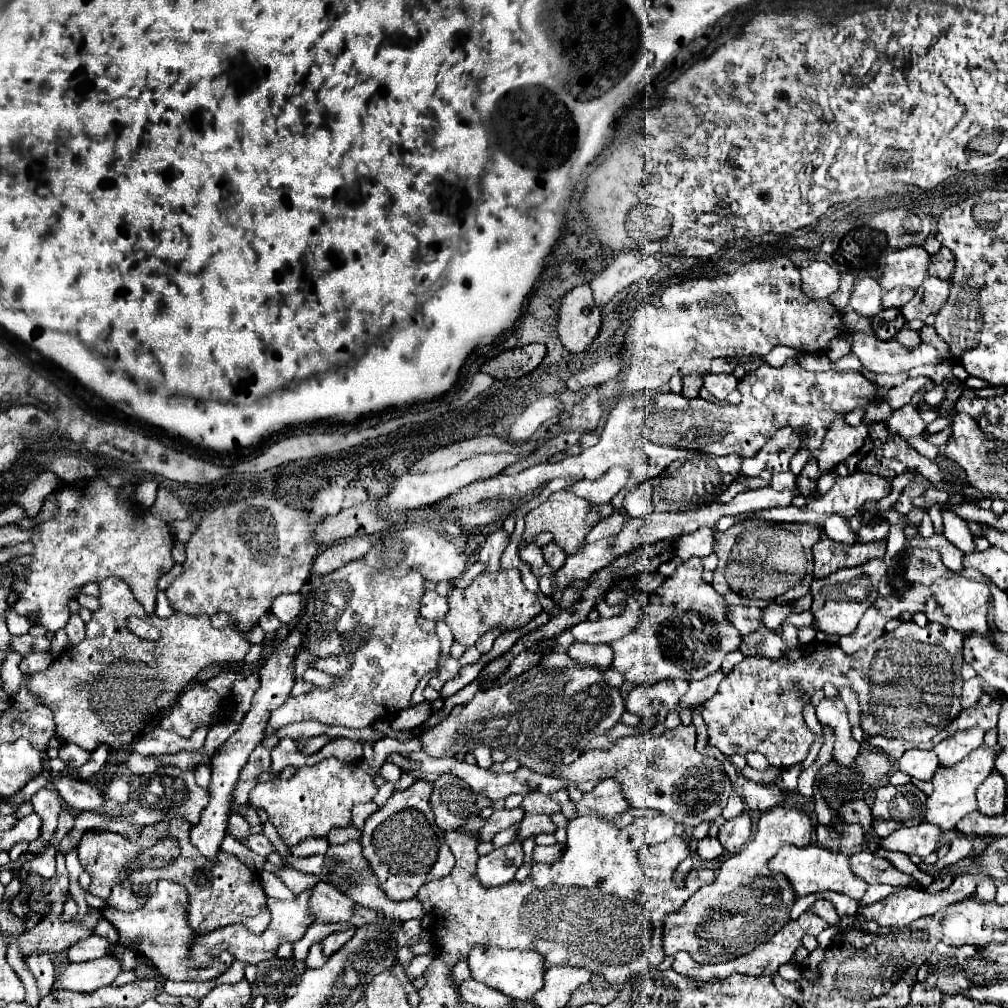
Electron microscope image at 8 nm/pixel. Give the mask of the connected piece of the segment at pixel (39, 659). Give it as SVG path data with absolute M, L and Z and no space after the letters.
M35 652L35 654L29 654L23 658L21 662L21 672L23 674L35 674L35 672L41 672L41 670L47 670L49 664L53 662L53 656L49 652Z

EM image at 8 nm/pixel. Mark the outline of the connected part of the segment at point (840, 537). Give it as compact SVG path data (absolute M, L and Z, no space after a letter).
M831 516L831 518L825 522L823 530L825 530L825 536L831 538L831 540L835 540L835 542L853 544L853 542L857 540L857 536L855 536L855 532L851 532L847 520L845 520L845 518L839 518L839 516Z

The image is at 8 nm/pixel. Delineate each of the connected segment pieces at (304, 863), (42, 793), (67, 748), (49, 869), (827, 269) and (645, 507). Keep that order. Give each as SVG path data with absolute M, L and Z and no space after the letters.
M319 854L307 856L307 858L293 858L291 866L305 874L325 874L323 872L323 856Z
M41 788L31 798L31 802L33 802L35 812L41 816L41 836L39 836L39 840L47 842L47 840L51 840L51 836L57 828L57 818L59 818L59 812L61 812L61 798L55 790Z
M63 742L61 748L59 748L59 758L61 758L69 768L81 768L81 766L87 762L89 754L91 754L91 752L83 750L83 748L75 746L75 744L65 744L65 742Z
M51 846L37 852L35 858L29 862L31 872L35 872L35 874L39 874L43 878L53 878L55 876L55 856L57 856L57 850L51 848Z
M813 262L807 268L801 268L803 292L811 298L829 298L839 288L839 272L825 262Z
M645 480L631 488L623 498L623 508L631 518L641 518L653 512L653 482Z

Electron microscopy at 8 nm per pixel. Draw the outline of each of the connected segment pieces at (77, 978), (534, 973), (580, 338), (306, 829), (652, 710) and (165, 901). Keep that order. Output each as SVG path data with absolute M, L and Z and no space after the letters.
M115 956L97 958L83 964L65 964L59 974L57 990L95 992L101 986L113 984L119 972L123 972L123 966Z
M477 946L469 954L469 968L475 980L495 986L497 990L503 990L503 994L529 1002L537 990L543 988L543 974L545 974L545 960L539 952L531 950L503 950L493 946Z
M589 284L569 290L559 304L557 336L569 352L583 352L599 334L601 310L595 306Z
M325 758L315 766L303 766L293 778L273 778L257 784L249 792L249 806L263 808L275 824L283 842L291 848L309 836L327 836L331 828L345 828L351 824L351 808L361 802L371 802L377 794L373 778L357 764L347 764L337 758Z
M663 678L657 684L632 684L625 708L645 720L645 728L651 730L665 722L669 710L679 704L688 691L689 681L680 678Z
M157 880L149 884L149 894L145 900L145 906L131 912L131 914L123 914L115 908L105 908L103 916L119 930L119 940L121 944L129 944L133 946L135 940L135 948L141 956L149 958L155 968L159 970L159 974L163 974L169 980L197 980L197 982L205 982L205 980L213 980L217 976L221 976L233 962L233 956L223 952L213 966L209 968L191 968L191 958L189 958L189 948L191 942L195 940L195 932L191 930L191 926L187 926L187 892L169 880Z

